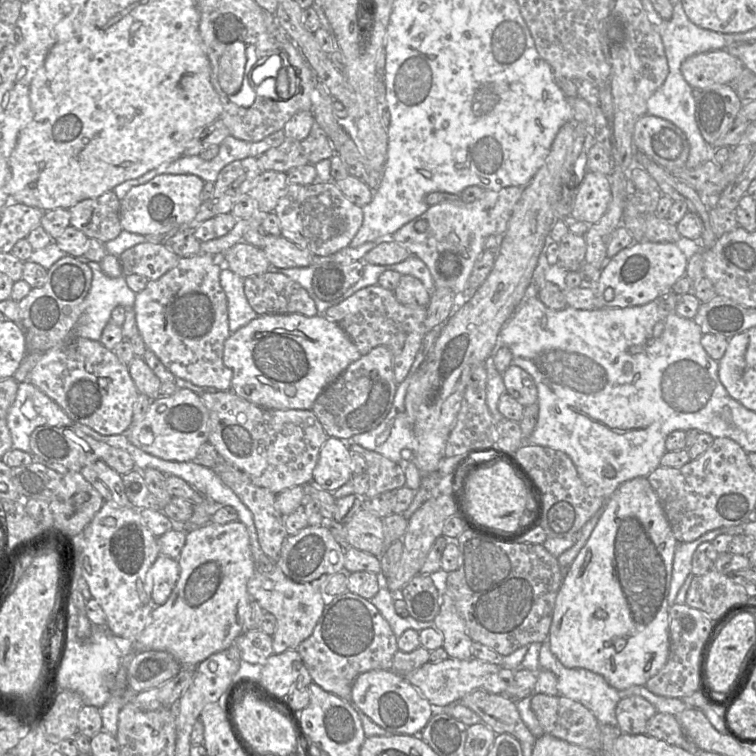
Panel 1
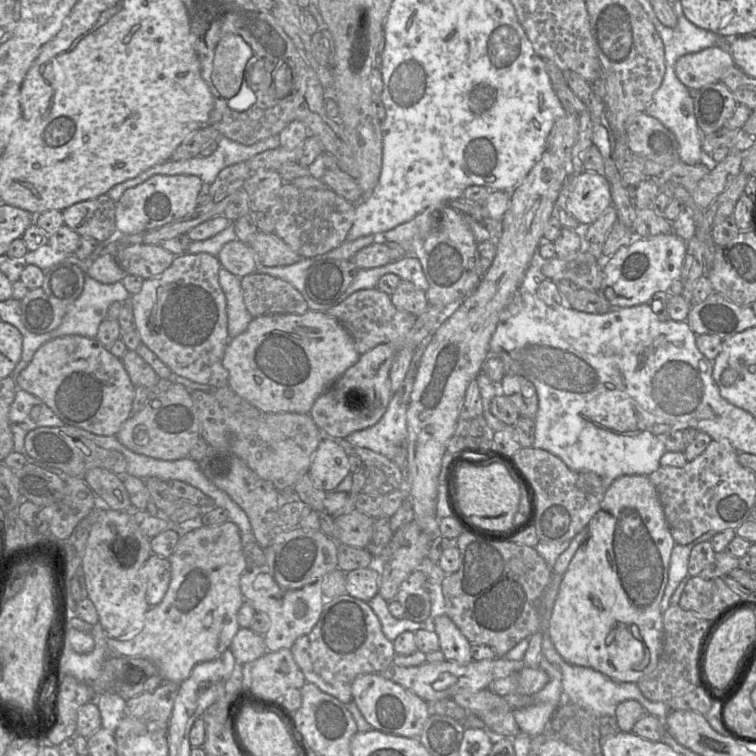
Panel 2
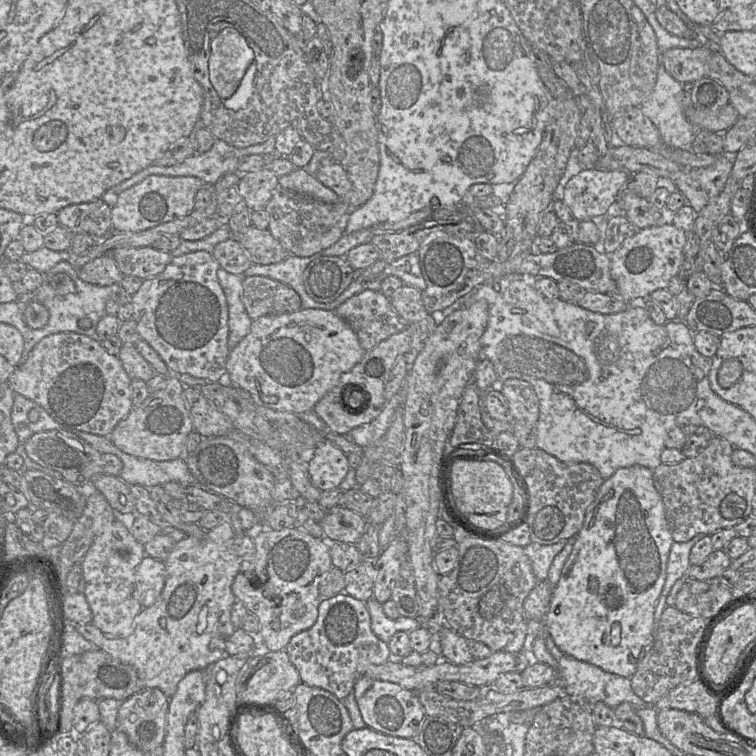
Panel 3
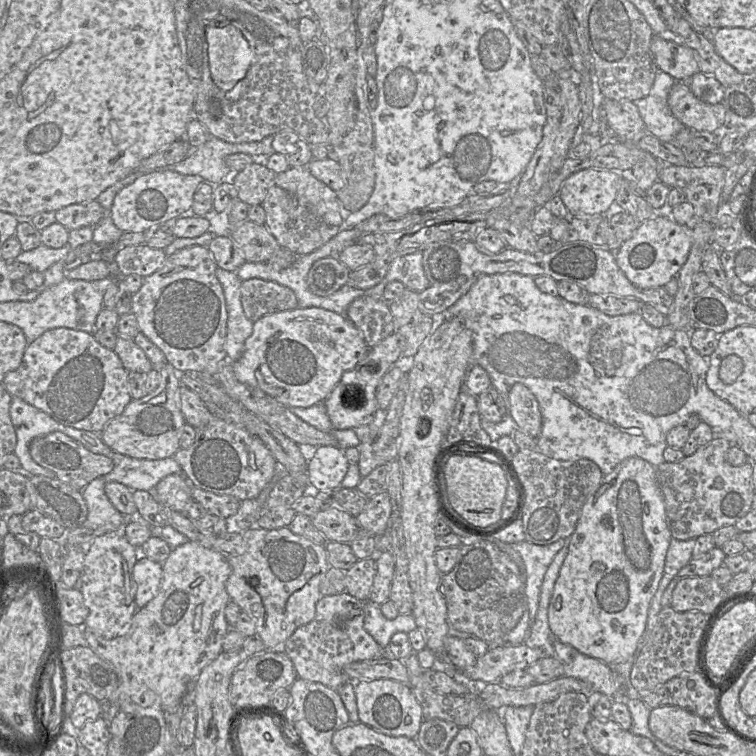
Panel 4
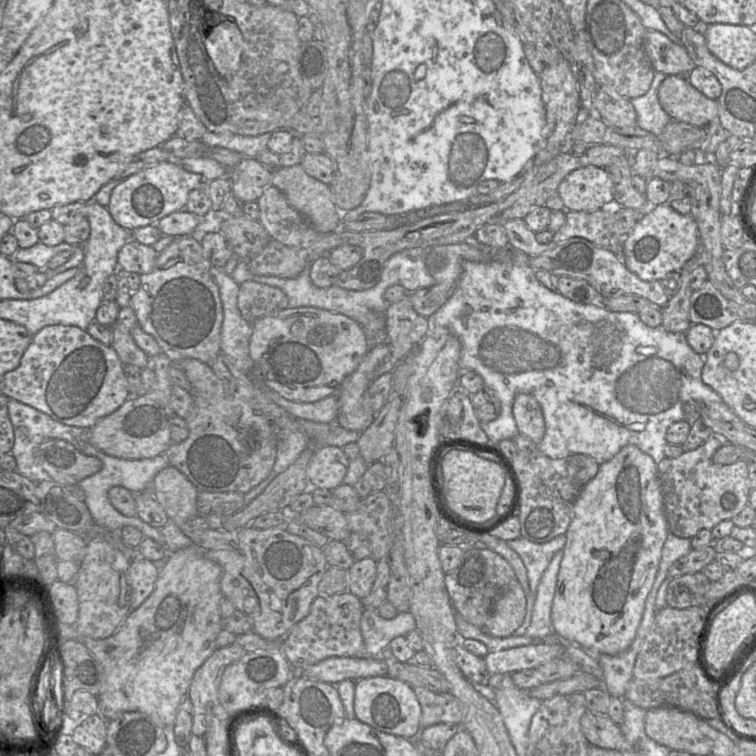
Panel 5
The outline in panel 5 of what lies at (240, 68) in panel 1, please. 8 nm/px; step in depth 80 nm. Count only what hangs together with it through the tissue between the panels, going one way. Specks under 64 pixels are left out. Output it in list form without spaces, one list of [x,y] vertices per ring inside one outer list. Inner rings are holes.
[[[225,21],[204,36],[206,51],[218,74],[230,79],[241,65],[243,36],[238,26]]]

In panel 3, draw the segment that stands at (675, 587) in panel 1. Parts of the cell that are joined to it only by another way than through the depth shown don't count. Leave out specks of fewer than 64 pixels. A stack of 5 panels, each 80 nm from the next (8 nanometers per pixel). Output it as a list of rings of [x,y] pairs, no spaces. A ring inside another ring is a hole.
[[[697,534],[687,542],[675,542],[675,541],[673,542],[670,549],[666,567],[665,583],[655,606],[654,611],[655,624],[658,623],[663,610],[667,606],[666,598],[671,588],[679,578],[681,578],[686,574],[690,566],[689,556],[692,547],[705,536],[706,534]]]

